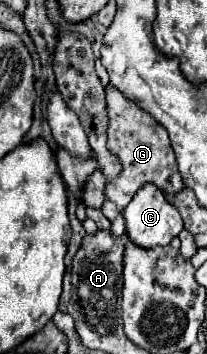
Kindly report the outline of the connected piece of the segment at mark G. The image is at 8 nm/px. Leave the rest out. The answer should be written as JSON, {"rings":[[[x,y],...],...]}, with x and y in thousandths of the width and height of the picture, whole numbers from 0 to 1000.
{"rings":[[[541,237],[512,243],[512,282],[522,282],[522,328],[531,328],[522,418],[580,446],[599,469],[589,497],[551,508],[551,520],[512,520],[512,559],[560,571],[560,582],[599,593],[609,576],[657,548],[657,537],[705,514],[754,520],[802,554],[850,554],[889,531],[889,520],[860,463],[841,452],[841,424],[802,362],[734,322],[715,322],[696,305],[676,305],[638,277],[599,271]]]}

